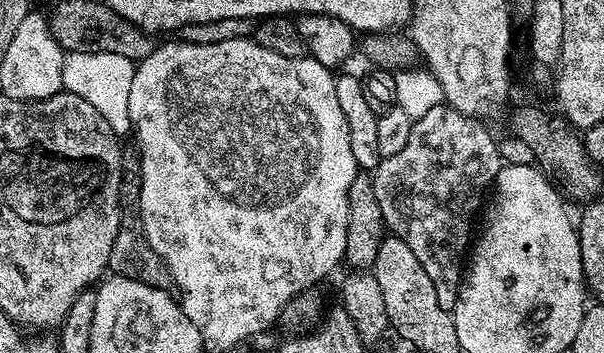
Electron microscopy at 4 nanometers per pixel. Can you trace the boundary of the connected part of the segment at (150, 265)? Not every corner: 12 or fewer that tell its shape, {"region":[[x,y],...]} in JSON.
{"region":[[123,149],[121,220],[109,269],[176,292],[165,263],[153,251],[139,219],[141,167]]}

